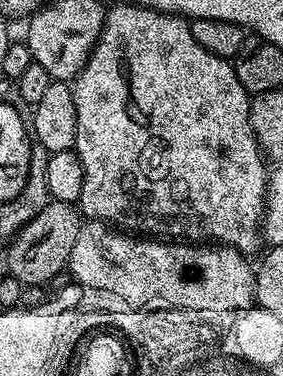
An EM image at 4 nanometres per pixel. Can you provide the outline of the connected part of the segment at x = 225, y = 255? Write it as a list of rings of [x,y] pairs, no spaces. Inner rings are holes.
[[[87,220],[80,235],[76,235],[68,273],[83,290],[120,295],[131,301],[149,300],[154,309],[166,306],[197,310],[203,315],[233,314],[255,304],[255,270],[246,261],[243,254],[229,247],[143,239],[100,221]]]

